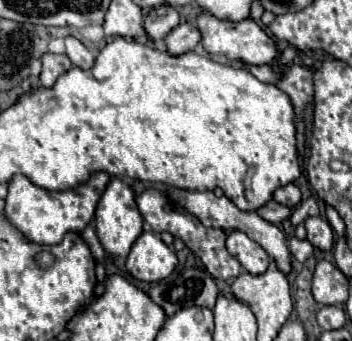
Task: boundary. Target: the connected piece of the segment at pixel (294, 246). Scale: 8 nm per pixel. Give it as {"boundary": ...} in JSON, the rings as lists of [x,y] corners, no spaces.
{"boundary":[[[292,236],[288,240],[288,246],[290,246],[290,252],[292,252],[292,258],[300,264],[312,254],[312,244],[308,240],[298,240],[296,236]]]}

